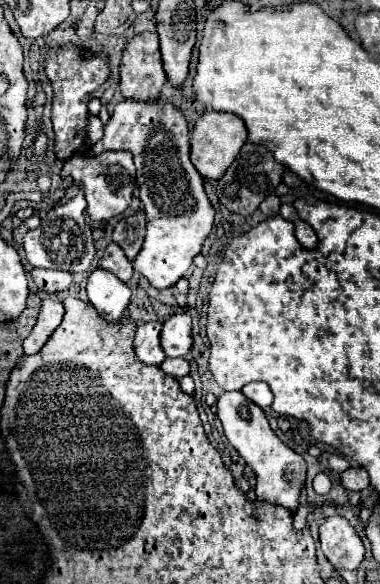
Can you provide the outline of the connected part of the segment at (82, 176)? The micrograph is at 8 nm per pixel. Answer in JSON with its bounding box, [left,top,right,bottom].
[61,150,137,222]

